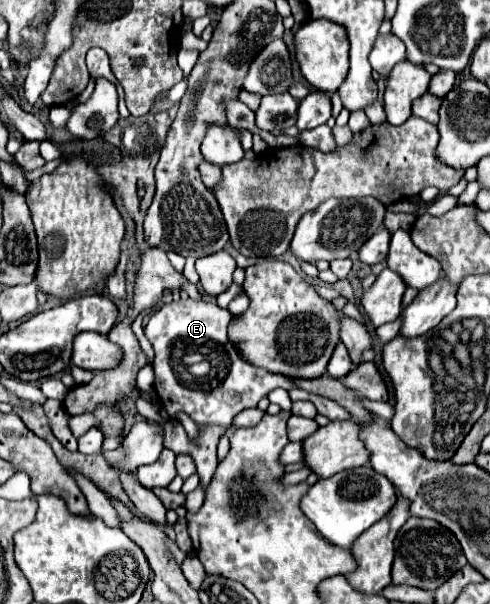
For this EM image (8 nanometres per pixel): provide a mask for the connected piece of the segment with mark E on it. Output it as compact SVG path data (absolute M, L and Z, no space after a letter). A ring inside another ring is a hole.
M178 299L156 309L144 327L144 333L156 353L154 391L158 403L172 419L176 419L178 413L186 413L200 429L208 425L230 427L242 409L256 407L272 389L298 389L298 383L290 377L264 371L240 357L226 335L230 317L228 309L220 309L216 303ZM192 355L202 359L192 363Z

